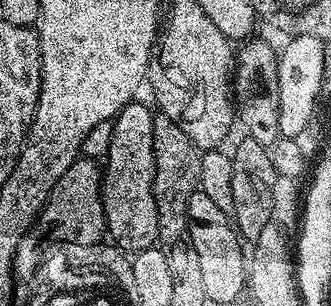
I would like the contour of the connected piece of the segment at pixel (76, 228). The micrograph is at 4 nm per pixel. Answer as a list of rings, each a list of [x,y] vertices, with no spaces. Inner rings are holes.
[[[84,156],[63,172],[59,184],[51,192],[47,200],[49,210],[45,213],[44,221],[39,232],[51,234],[53,238],[72,238],[74,241],[92,242],[100,233],[106,233],[105,202],[101,198],[103,185],[103,170],[94,159]]]

